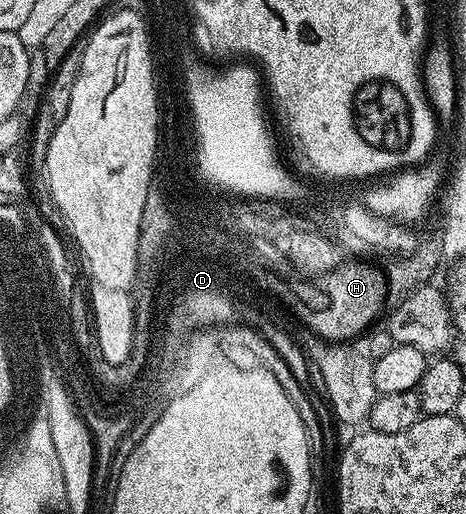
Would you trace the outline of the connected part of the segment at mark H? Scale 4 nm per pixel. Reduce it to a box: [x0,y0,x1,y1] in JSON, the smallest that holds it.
[308,258,389,342]

